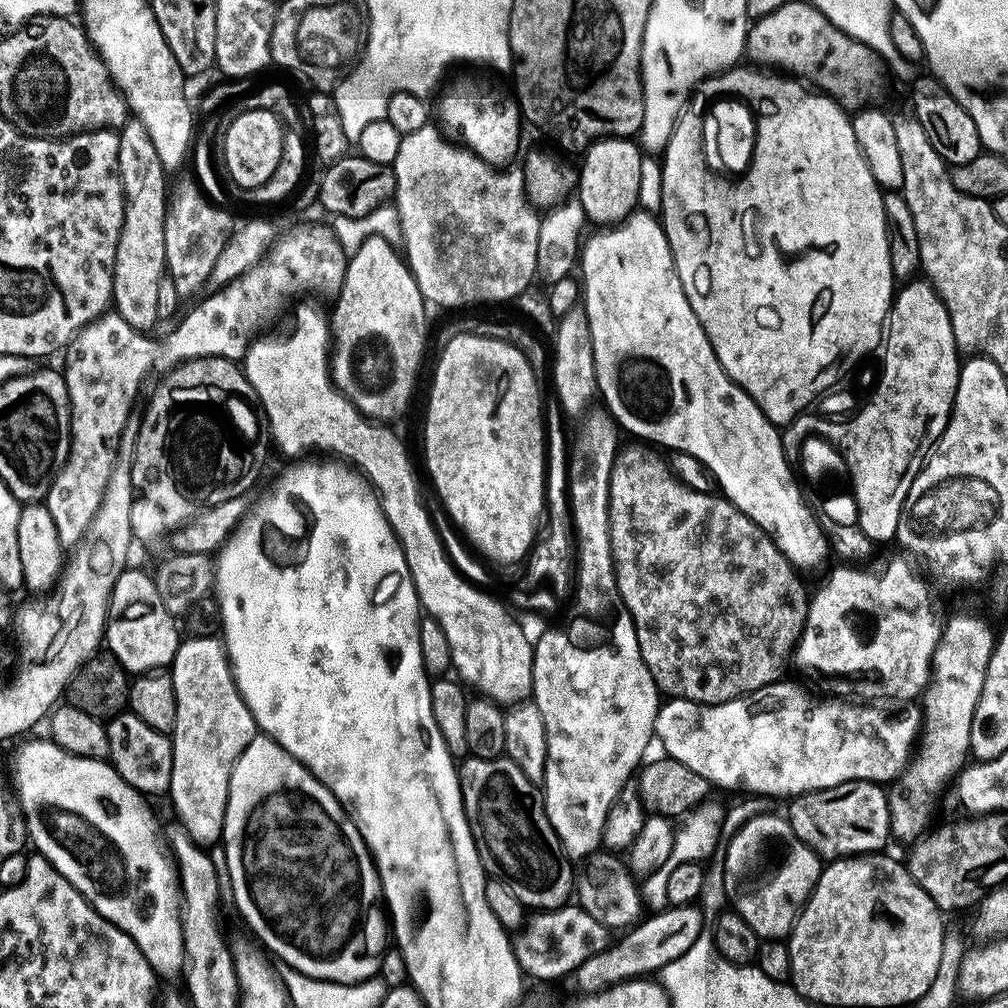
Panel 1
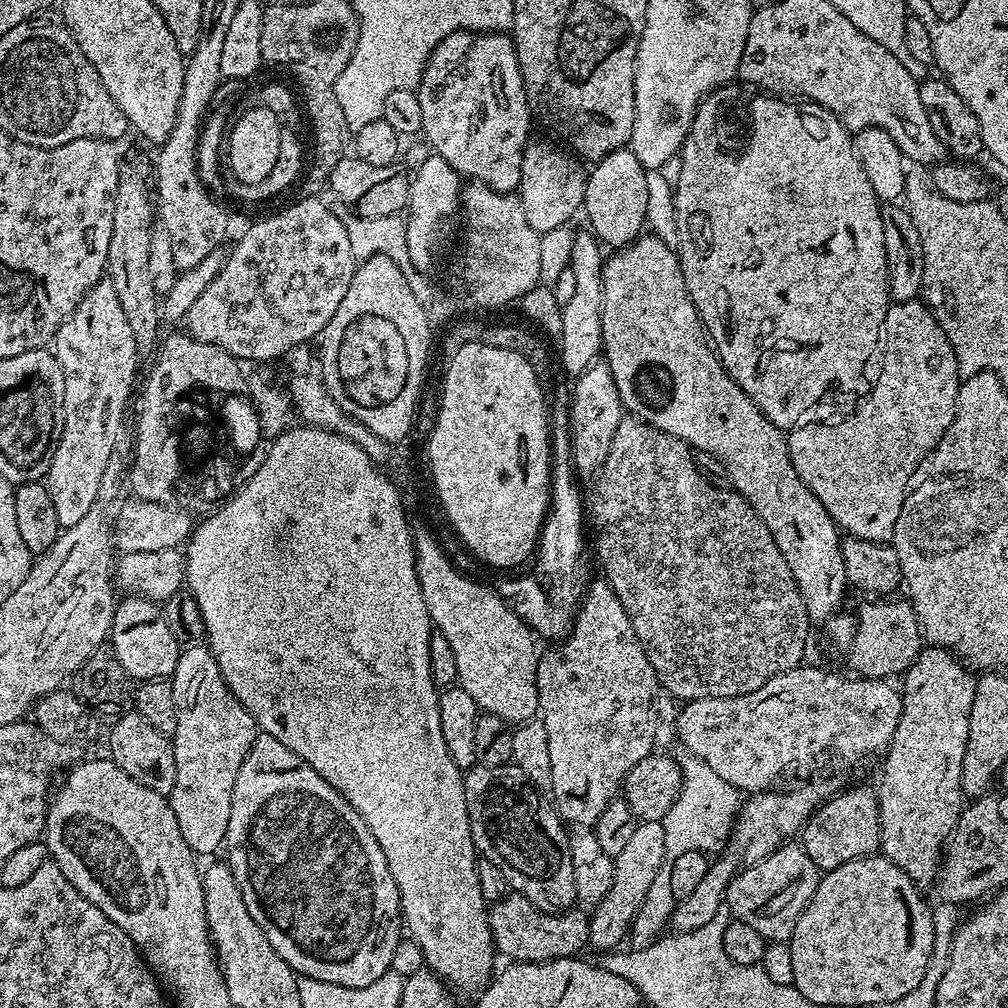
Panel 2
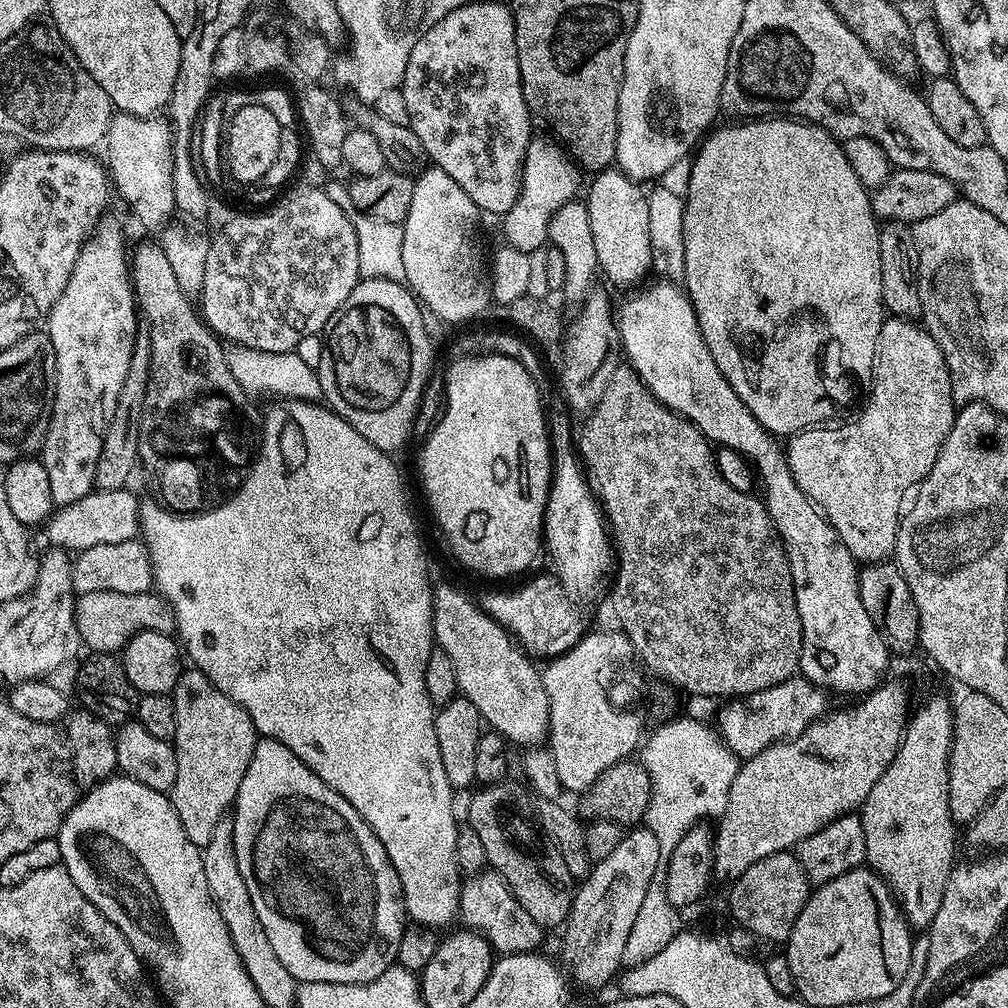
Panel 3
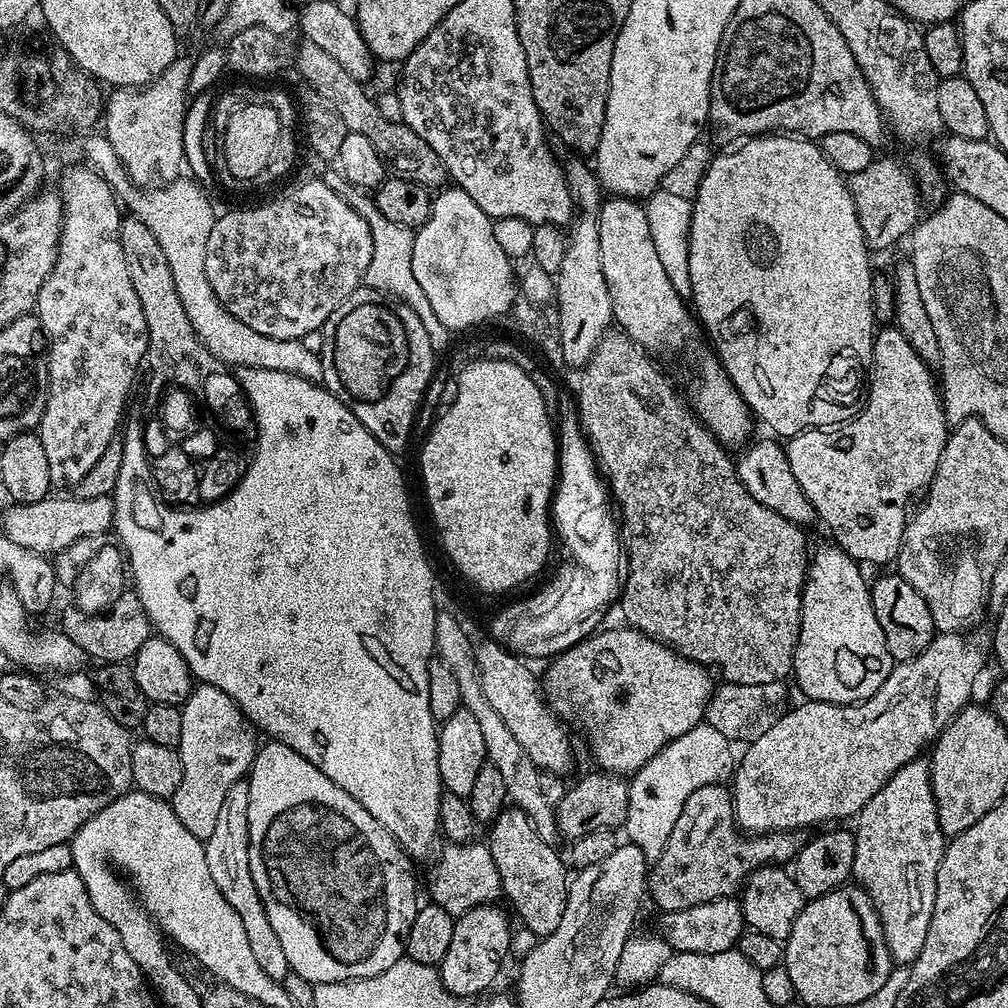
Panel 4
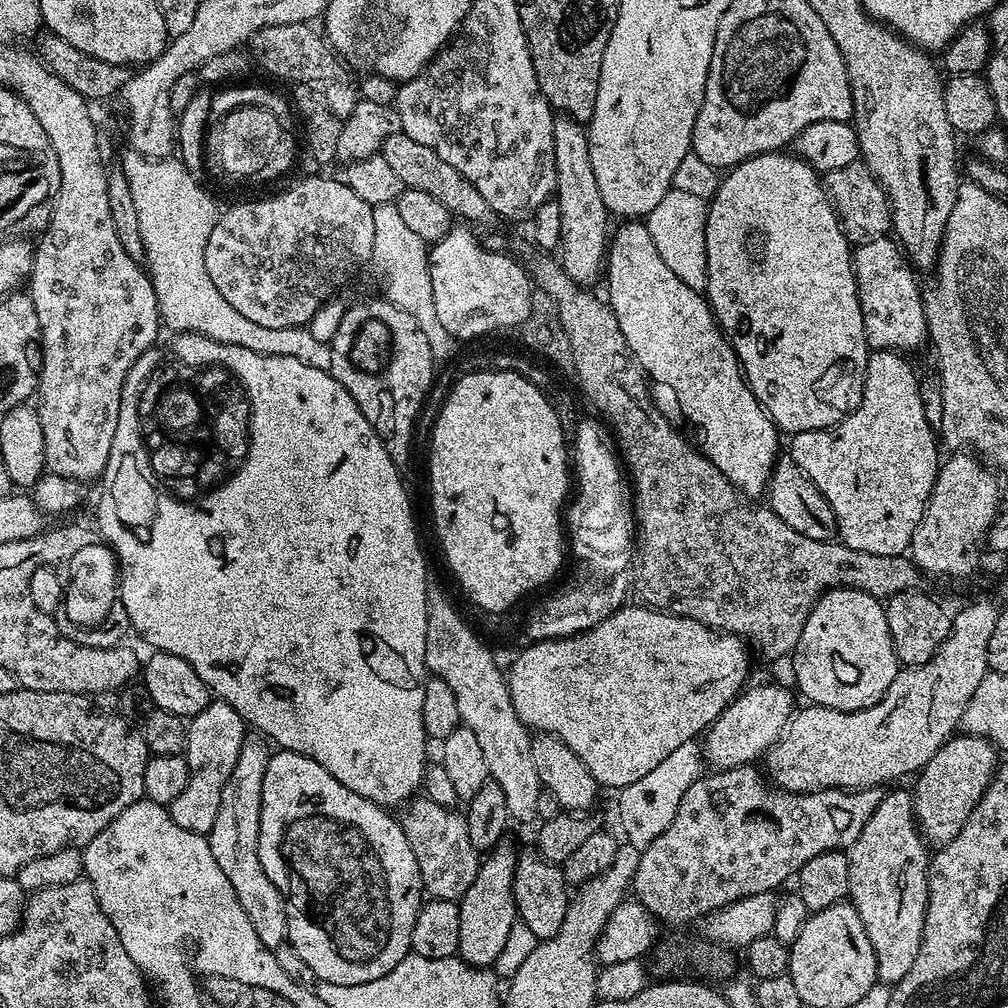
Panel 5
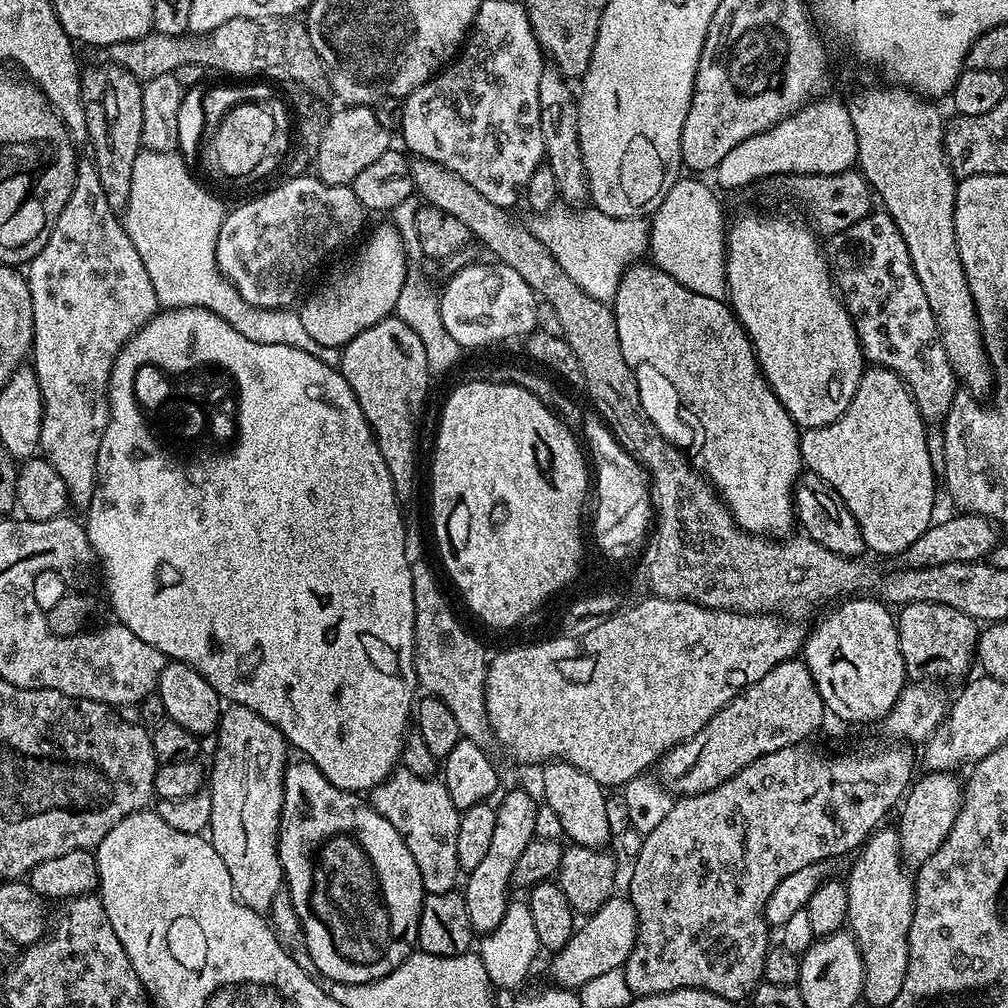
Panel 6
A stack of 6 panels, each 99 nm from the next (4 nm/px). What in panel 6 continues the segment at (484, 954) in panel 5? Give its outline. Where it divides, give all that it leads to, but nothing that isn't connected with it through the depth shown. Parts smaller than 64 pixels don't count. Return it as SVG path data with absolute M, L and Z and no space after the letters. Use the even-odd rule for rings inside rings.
M508 792L504 796L504 801L498 804L494 822L494 839L490 842L482 862L478 862L478 866L474 866L474 870L467 873L463 881L464 888L462 884L466 914L470 914L473 933L490 933L494 930L494 926L498 926L498 922L502 922L510 903L508 892L510 893L512 888L514 865L522 855L522 850L526 850L526 846L536 835L534 814L537 807L537 801L532 801L532 796L528 792Z

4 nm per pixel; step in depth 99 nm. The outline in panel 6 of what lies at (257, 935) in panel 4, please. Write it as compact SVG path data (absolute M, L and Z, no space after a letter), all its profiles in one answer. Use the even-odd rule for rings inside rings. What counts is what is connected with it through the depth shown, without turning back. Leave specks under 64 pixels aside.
M228 704L221 711L214 739L216 754L206 784L210 798L207 831L218 858L230 870L237 898L250 910L264 914L285 887L284 871L276 853L276 835L280 832L284 769L290 760L290 745L266 718L237 704Z

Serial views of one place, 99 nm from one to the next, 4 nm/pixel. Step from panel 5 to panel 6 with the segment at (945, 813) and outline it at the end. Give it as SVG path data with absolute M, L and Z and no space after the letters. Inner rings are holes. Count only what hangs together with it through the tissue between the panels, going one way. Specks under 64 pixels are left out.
M929 772L924 777L917 779L909 787L903 801L900 812L900 857L904 859L909 869L921 868L946 842L950 834L950 826L954 826L954 818L958 816L960 803L964 797L964 784L959 775L950 772Z

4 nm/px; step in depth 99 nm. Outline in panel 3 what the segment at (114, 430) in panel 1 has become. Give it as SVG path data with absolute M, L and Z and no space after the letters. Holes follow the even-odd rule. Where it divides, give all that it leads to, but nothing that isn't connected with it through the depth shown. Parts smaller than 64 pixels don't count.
M111 214L105 215L97 224L87 240L85 240L78 258L74 262L74 270L70 274L70 282L66 282L66 290L54 302L46 321L46 331L50 342L54 346L54 358L56 359L56 393L54 394L54 406L52 407L52 417L48 433L44 439L42 449L42 459L46 466L46 475L50 477L50 494L52 495L53 505L63 506L78 502L80 498L86 498L96 488L96 471L98 470L98 458L102 455L102 442L106 438L106 430L114 418L114 406L118 406L118 394L122 391L122 381L126 379L126 369L130 367L130 354L133 346L136 345L136 334L138 325L137 300L133 294L132 279L130 268L126 261L126 248L124 252L124 236L120 233L120 224Z

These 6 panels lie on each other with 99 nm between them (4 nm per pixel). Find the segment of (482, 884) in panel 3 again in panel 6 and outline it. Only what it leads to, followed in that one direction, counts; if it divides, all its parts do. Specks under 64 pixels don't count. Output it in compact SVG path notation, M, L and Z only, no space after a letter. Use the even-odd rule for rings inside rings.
M402 766L397 767L370 793L370 803L406 842L406 850L414 854L418 874L422 874L425 893L451 892L461 879L458 862L458 822L461 809L454 806L450 790L439 779L410 774Z

